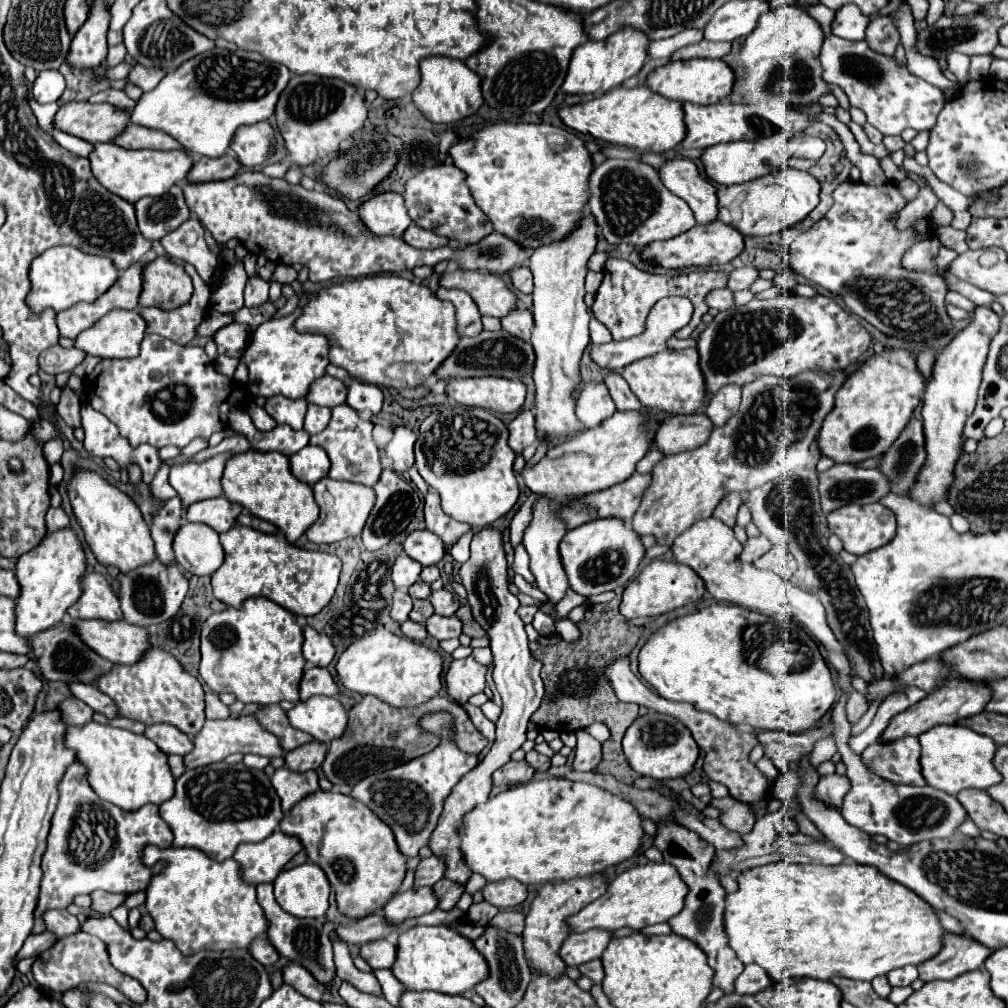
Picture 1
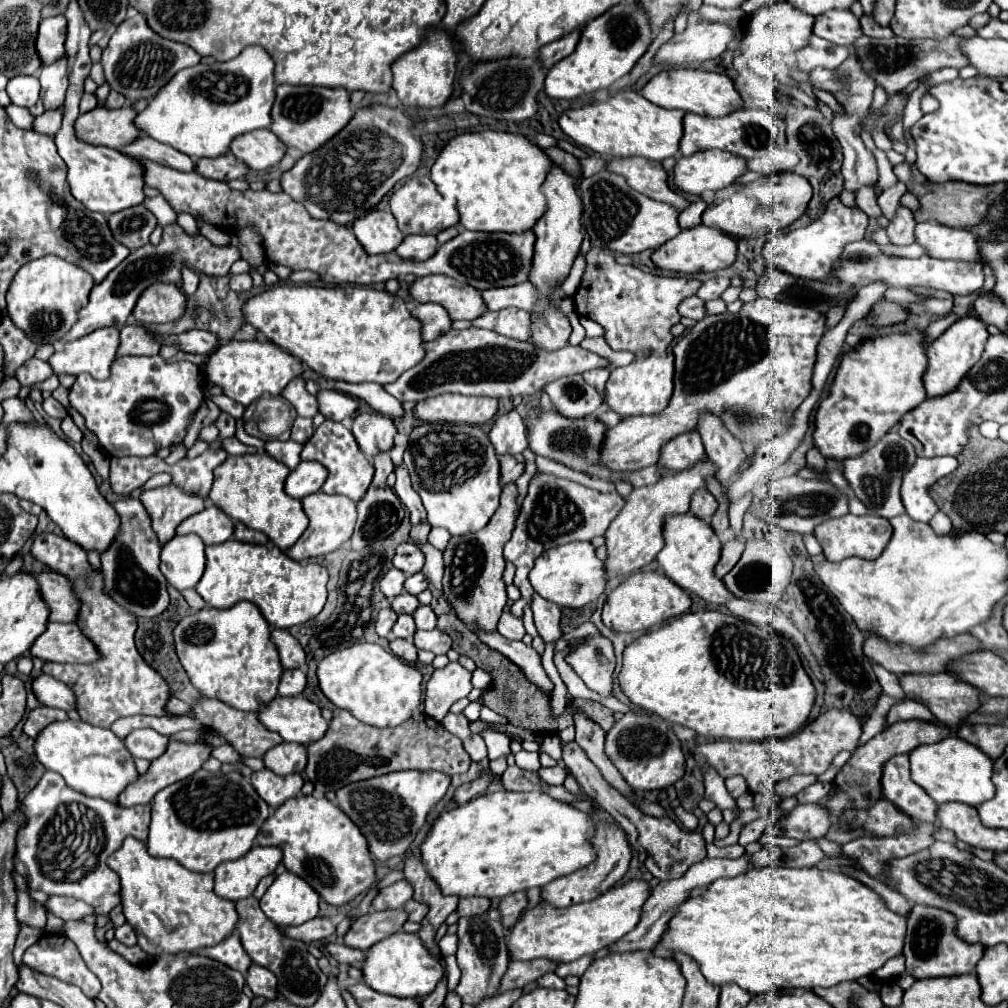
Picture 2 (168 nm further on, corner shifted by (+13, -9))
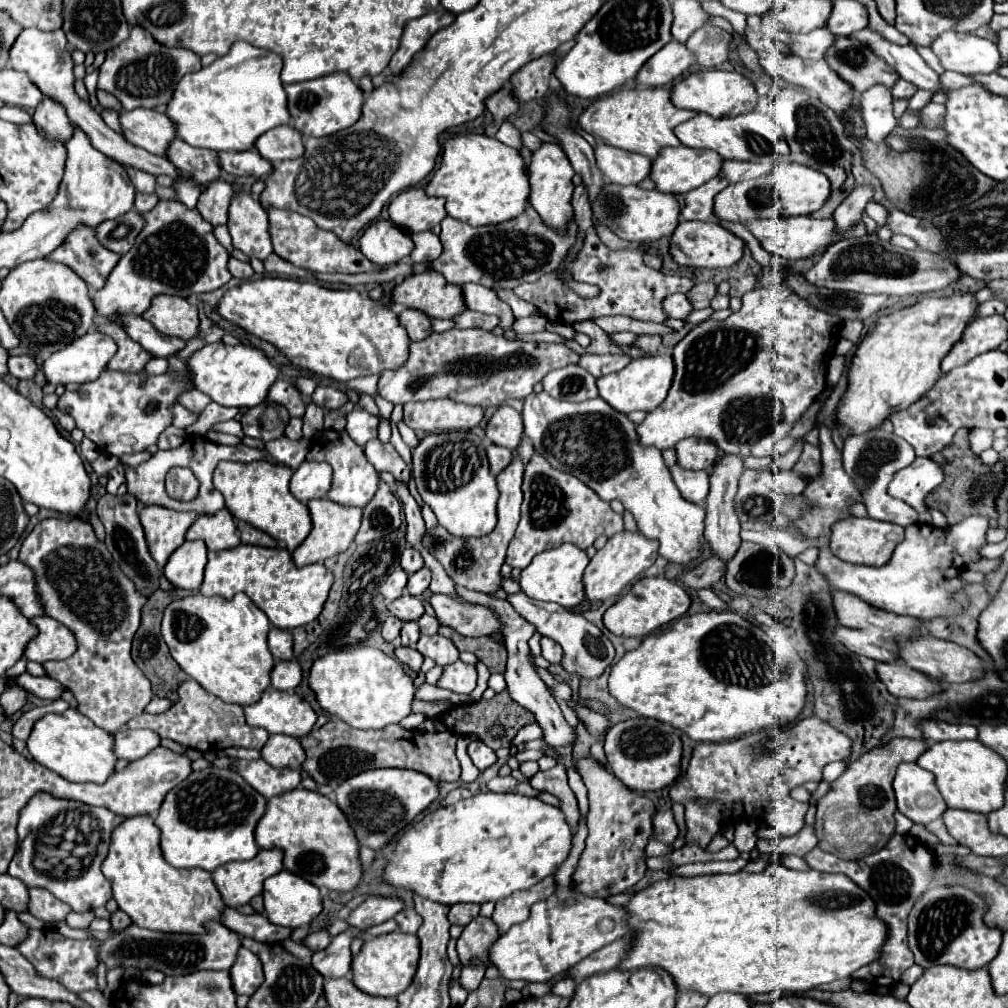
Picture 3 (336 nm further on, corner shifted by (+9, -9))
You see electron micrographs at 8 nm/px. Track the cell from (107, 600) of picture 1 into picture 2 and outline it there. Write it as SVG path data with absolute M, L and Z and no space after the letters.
M39 573L37 581L45 603L51 609L51 621L77 623L81 601L73 591L71 581L59 573Z

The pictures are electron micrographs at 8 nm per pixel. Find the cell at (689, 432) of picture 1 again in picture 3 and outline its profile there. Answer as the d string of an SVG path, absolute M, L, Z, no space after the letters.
M683 439L677 443L677 463L685 469L709 469L719 457L719 447L707 439Z

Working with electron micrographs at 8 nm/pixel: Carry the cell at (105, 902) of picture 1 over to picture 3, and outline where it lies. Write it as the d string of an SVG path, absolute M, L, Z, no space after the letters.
M29 889L29 913L37 919L43 919L45 923L61 921L71 911L71 907L63 901L59 901L55 895L51 895L47 889Z

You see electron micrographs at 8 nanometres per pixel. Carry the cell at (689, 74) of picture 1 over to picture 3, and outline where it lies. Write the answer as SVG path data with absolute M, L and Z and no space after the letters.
M705 69L699 73L691 73L681 79L671 93L673 105L679 109L693 109L697 113L707 113L711 117L733 117L739 113L747 113L757 103L757 93L753 83L735 71L719 71L719 69Z

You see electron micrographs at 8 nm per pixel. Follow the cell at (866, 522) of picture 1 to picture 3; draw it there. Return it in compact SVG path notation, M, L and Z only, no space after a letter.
M849 517L845 521L839 521L833 525L831 531L831 553L837 555L841 561L855 563L855 565L885 565L889 563L897 543L905 539L905 529L889 523L889 521L875 521L871 517L859 519L859 517Z

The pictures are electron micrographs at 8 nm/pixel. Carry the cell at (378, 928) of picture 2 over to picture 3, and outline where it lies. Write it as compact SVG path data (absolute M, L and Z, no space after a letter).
M349 929L339 933L337 937L331 939L329 947L323 951L313 953L311 965L315 967L315 971L319 971L325 979L339 979L345 977L351 965L351 939L355 935L363 935L359 929Z

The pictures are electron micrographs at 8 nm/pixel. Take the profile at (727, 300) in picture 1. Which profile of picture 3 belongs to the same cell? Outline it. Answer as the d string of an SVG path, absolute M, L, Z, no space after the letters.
M675 293L675 295L669 295L669 297L663 301L663 311L665 311L669 317L683 319L683 317L687 317L693 309L691 309L691 303L687 301L687 297L685 297L683 293Z

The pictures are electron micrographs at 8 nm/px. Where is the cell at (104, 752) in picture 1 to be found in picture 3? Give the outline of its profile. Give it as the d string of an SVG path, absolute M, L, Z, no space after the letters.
M67 709L61 715L47 713L43 719L37 719L29 735L27 749L39 765L75 783L105 783L107 777L115 771L117 761L113 753L113 735L95 727L95 723L91 723L85 715L79 715L77 709Z

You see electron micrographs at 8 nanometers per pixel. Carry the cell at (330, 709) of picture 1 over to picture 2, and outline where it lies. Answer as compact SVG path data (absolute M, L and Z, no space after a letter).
M275 697L269 705L261 707L259 721L279 733L285 741L309 745L321 739L329 727L329 723L321 715L321 707L299 697Z

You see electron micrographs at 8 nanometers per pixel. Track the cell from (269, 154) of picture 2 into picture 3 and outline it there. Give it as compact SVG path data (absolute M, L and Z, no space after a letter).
M283 125L263 133L255 141L255 149L271 163L277 163L283 159L297 159L305 151L301 133L291 125Z

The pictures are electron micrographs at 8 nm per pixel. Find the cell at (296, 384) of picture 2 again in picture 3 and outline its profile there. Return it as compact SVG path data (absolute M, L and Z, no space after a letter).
M279 379L273 383L271 391L267 393L265 403L277 403L285 407L291 417L303 417L305 413L305 403L303 403L301 393L295 389L291 381L285 381L285 379Z

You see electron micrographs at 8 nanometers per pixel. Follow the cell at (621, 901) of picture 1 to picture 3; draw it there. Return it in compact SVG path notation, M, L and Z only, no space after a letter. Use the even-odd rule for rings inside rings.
M561 887L557 893L553 893L549 899L543 899L535 905L531 905L531 915L523 921L513 925L505 935L497 939L497 943L489 951L489 961L499 969L499 973L505 979L521 979L527 983L539 983L539 981L549 981L557 977L559 973L567 971L567 967L573 967L599 947L605 947L607 943L613 943L615 939L623 937L627 933L627 913L623 913L621 907L609 905L607 901L599 897L589 897L577 891L571 891L569 887ZM601 919L611 919L615 927L611 931L599 931L597 923Z

